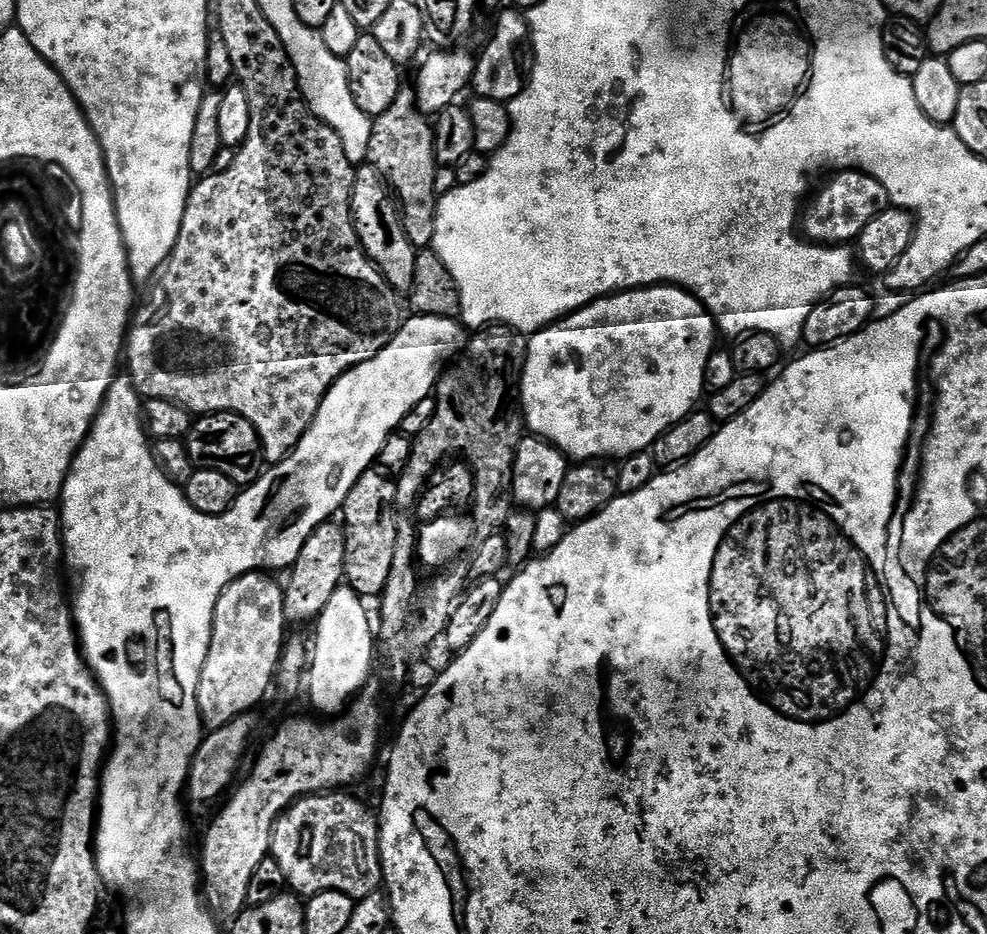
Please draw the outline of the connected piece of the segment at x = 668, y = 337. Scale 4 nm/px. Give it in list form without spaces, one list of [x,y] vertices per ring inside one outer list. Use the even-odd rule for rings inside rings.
[[[653,286],[603,296],[601,300],[595,300],[593,304],[578,309],[563,320],[531,333],[528,353],[524,359],[524,370],[520,374],[518,385],[518,396],[520,392],[520,400],[524,403],[523,423],[531,435],[539,436],[542,440],[549,440],[572,462],[604,462],[607,456],[623,458],[651,449],[656,439],[666,430],[670,430],[678,421],[687,418],[699,405],[696,403],[699,402],[700,395],[702,395],[701,400],[705,395],[706,362],[717,347],[716,336],[718,337],[718,329],[712,315],[704,309],[703,302],[696,296],[691,296],[685,288]]]

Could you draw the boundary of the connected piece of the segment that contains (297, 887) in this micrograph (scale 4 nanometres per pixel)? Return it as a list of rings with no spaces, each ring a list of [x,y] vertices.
[[[329,790],[310,796],[302,796],[288,811],[282,813],[276,819],[276,829],[272,832],[272,851],[270,854],[278,862],[278,866],[282,866],[282,874],[284,875],[287,887],[301,898],[317,896],[320,892],[341,892],[355,902],[366,898],[370,894],[374,894],[381,887],[384,879],[384,868],[380,865],[380,825],[378,823],[377,813],[373,809],[371,812],[362,801],[355,800],[354,797],[347,796],[348,794],[344,790]]]

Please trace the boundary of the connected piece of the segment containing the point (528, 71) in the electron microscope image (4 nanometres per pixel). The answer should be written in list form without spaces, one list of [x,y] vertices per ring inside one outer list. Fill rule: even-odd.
[[[515,6],[506,8],[499,13],[501,16],[496,20],[496,29],[488,45],[476,56],[476,69],[470,85],[476,96],[501,102],[513,100],[522,94],[532,79],[532,67],[536,64],[536,53],[532,51],[532,28],[528,24],[527,15]]]

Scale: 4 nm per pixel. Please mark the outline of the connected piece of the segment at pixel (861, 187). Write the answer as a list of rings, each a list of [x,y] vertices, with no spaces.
[[[840,170],[829,180],[832,181],[820,193],[817,191],[807,201],[802,212],[802,232],[807,239],[818,244],[848,246],[859,241],[862,230],[866,230],[866,226],[889,207],[890,197],[886,186],[865,172]]]

